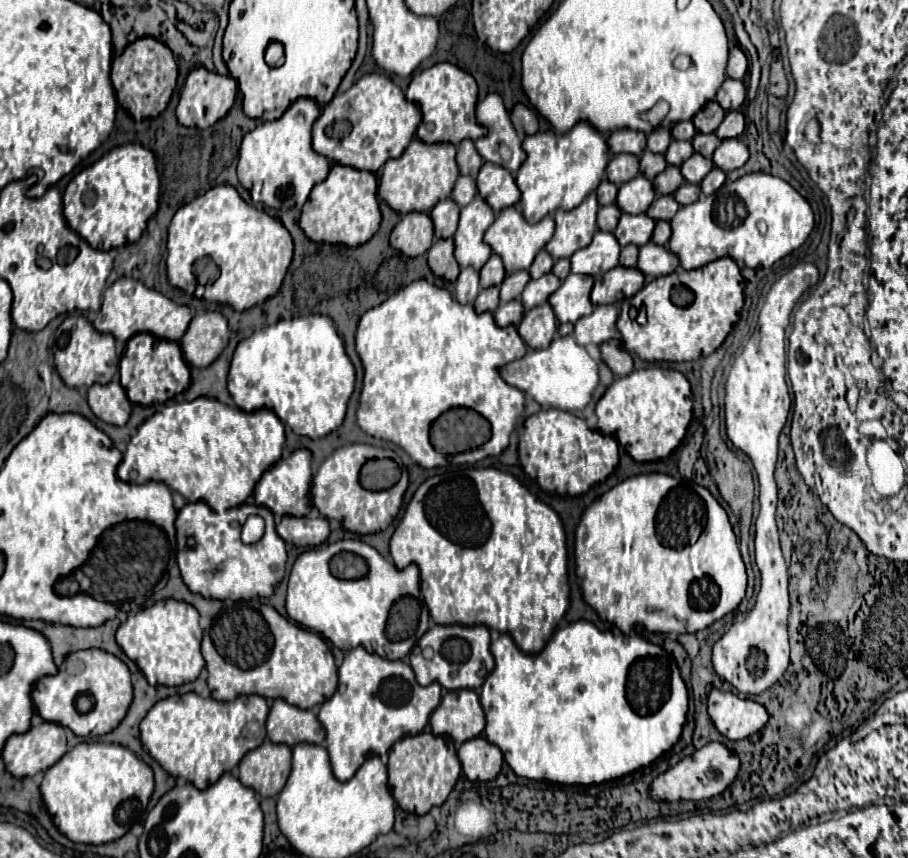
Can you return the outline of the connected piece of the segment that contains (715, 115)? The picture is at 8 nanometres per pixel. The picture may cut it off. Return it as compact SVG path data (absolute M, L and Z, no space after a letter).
M708 102L708 104L692 118L692 122L694 122L694 126L696 126L698 132L710 134L710 132L714 132L714 130L718 128L718 124L722 122L722 118L724 118L724 112L722 112L720 104L718 104L718 102Z

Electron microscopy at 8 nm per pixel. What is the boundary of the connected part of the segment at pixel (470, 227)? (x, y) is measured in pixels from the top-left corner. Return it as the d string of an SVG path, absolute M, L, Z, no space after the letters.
M480 196L460 210L460 224L454 234L454 256L460 268L472 266L474 270L480 270L492 256L492 248L482 240L492 222L494 212Z

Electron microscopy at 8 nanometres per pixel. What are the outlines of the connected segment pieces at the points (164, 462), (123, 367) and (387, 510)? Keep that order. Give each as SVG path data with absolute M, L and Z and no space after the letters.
M196 398L192 402L168 404L154 416L150 416L132 436L124 458L118 466L118 476L130 482L130 472L136 472L134 482L144 484L148 480L164 482L174 492L182 494L188 502L206 502L214 512L240 506L254 490L260 476L272 468L284 450L284 424L272 410L242 412L240 408L226 406L214 398Z
M138 334L132 336L124 348L120 360L120 382L134 404L166 404L176 394L184 392L190 384L190 368L182 360L180 344L170 340L158 340L158 336Z
M348 444L336 450L328 460L322 462L316 476L312 478L310 496L312 496L312 504L320 510L324 518L342 520L342 526L356 534L376 534L396 518L402 506L402 496L408 488L408 476L405 474L408 472L405 468L402 469L404 478L400 478L396 486L392 486L386 492L370 492L358 484L358 470L362 466L362 458L382 456L382 454L384 454L382 448L376 448L370 444Z

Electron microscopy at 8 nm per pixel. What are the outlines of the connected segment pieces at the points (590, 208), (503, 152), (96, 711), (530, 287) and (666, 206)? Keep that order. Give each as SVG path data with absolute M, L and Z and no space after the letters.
M594 192L584 198L574 210L556 210L556 232L546 244L546 250L554 260L570 258L576 250L590 244L596 234L596 214L598 202Z
M488 94L479 102L476 120L488 128L488 134L476 140L476 150L484 160L500 164L510 172L518 172L526 160L526 152L522 150L522 140L516 136L500 94Z
M98 648L72 652L58 674L44 676L34 684L32 700L44 720L70 728L78 736L108 734L122 722L132 702L130 670L120 658Z
M546 274L546 276L542 276L542 278L538 278L538 280L530 280L530 282L526 284L520 300L522 300L524 308L530 310L530 308L546 302L548 296L550 296L558 286L560 286L560 280L558 280L554 274Z
M658 196L654 200L654 204L650 204L646 214L654 220L670 220L670 218L674 218L678 208L680 208L680 204L674 200L674 196Z

